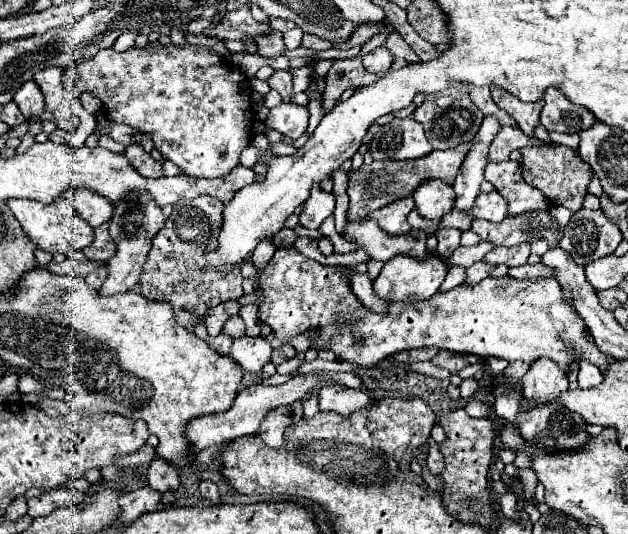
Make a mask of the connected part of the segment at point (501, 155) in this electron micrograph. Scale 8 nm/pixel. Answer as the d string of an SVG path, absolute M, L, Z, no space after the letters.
M503 126L497 136L493 138L491 146L489 146L489 162L503 162L509 160L509 152L515 148L525 148L525 146L549 146L553 142L543 142L543 140L531 140L529 136L525 136L521 130L513 128L513 126Z

